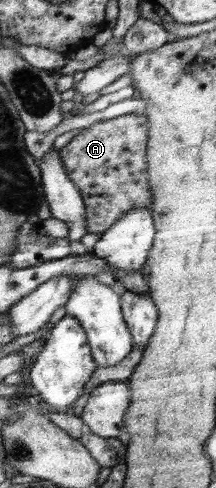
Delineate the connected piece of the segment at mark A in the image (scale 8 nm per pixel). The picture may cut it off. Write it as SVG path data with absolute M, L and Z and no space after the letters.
M137 114L97 121L60 149L68 176L84 195L88 233L101 235L108 232L133 208L153 205L147 162L148 126L148 117Z

